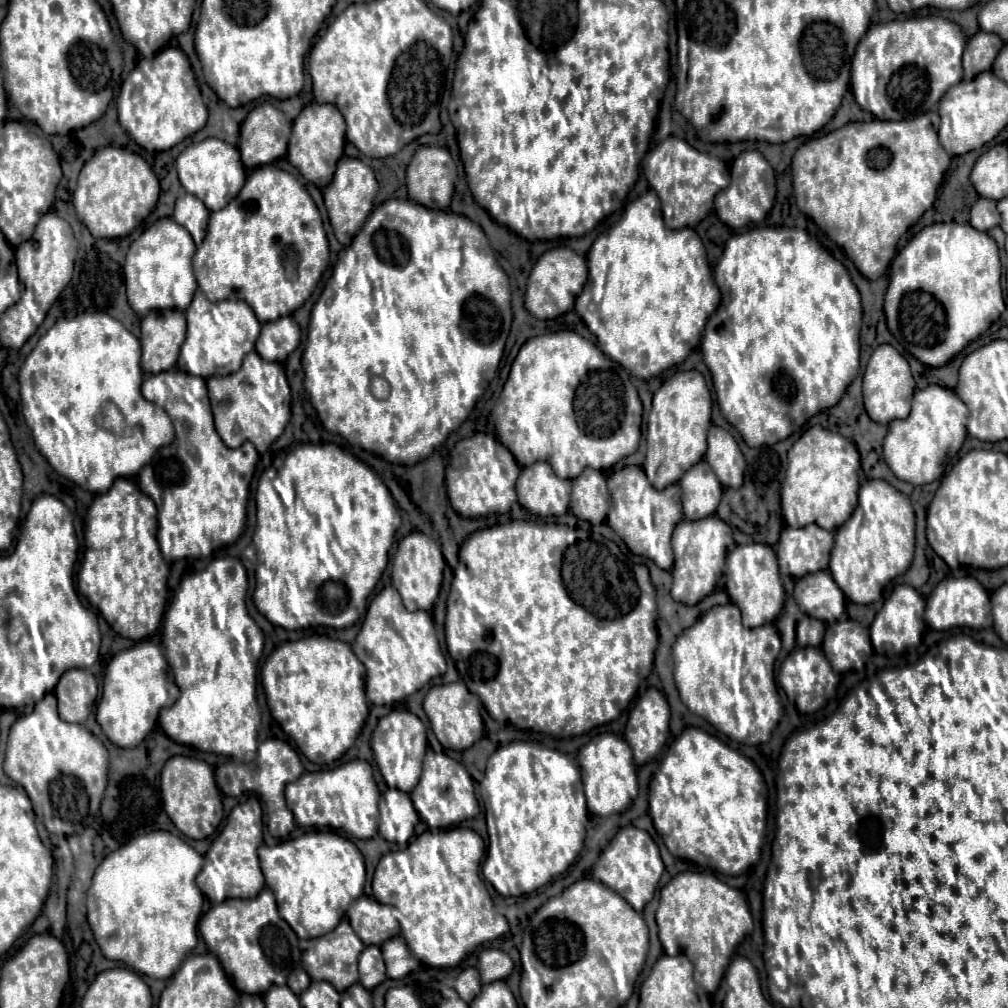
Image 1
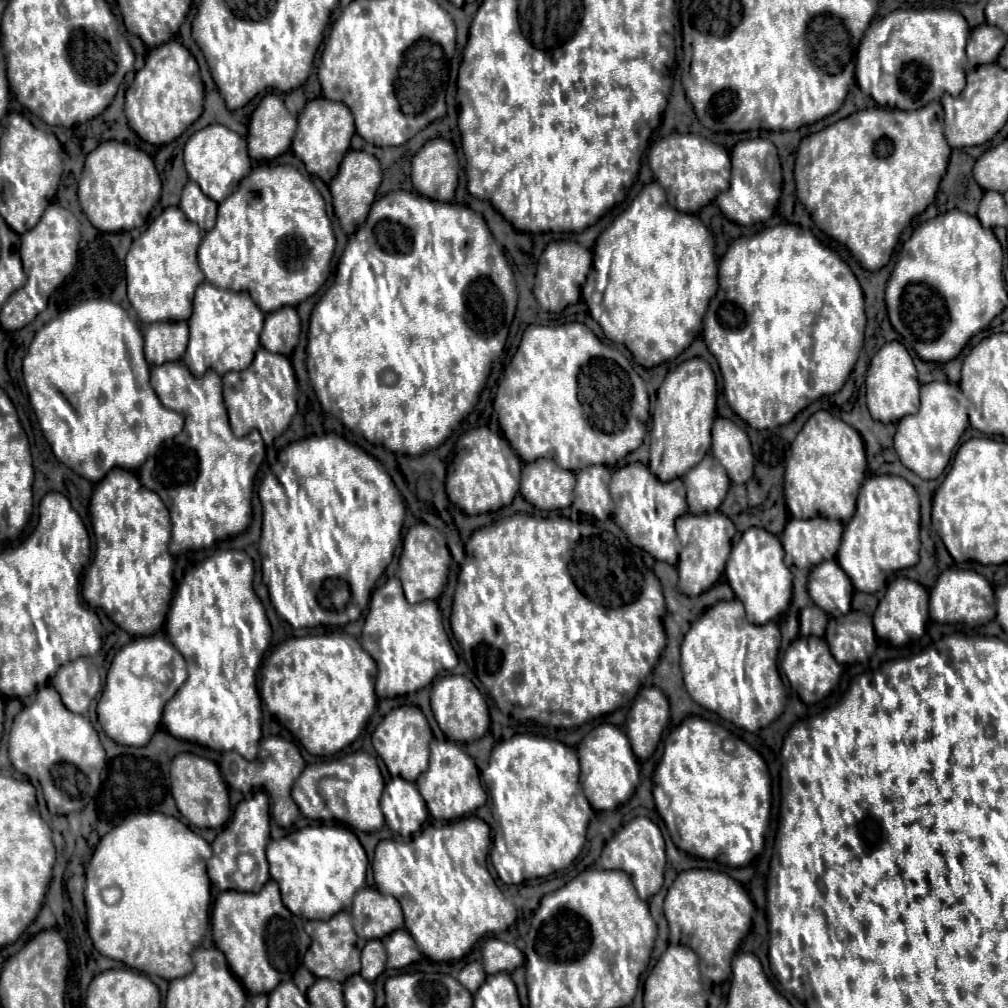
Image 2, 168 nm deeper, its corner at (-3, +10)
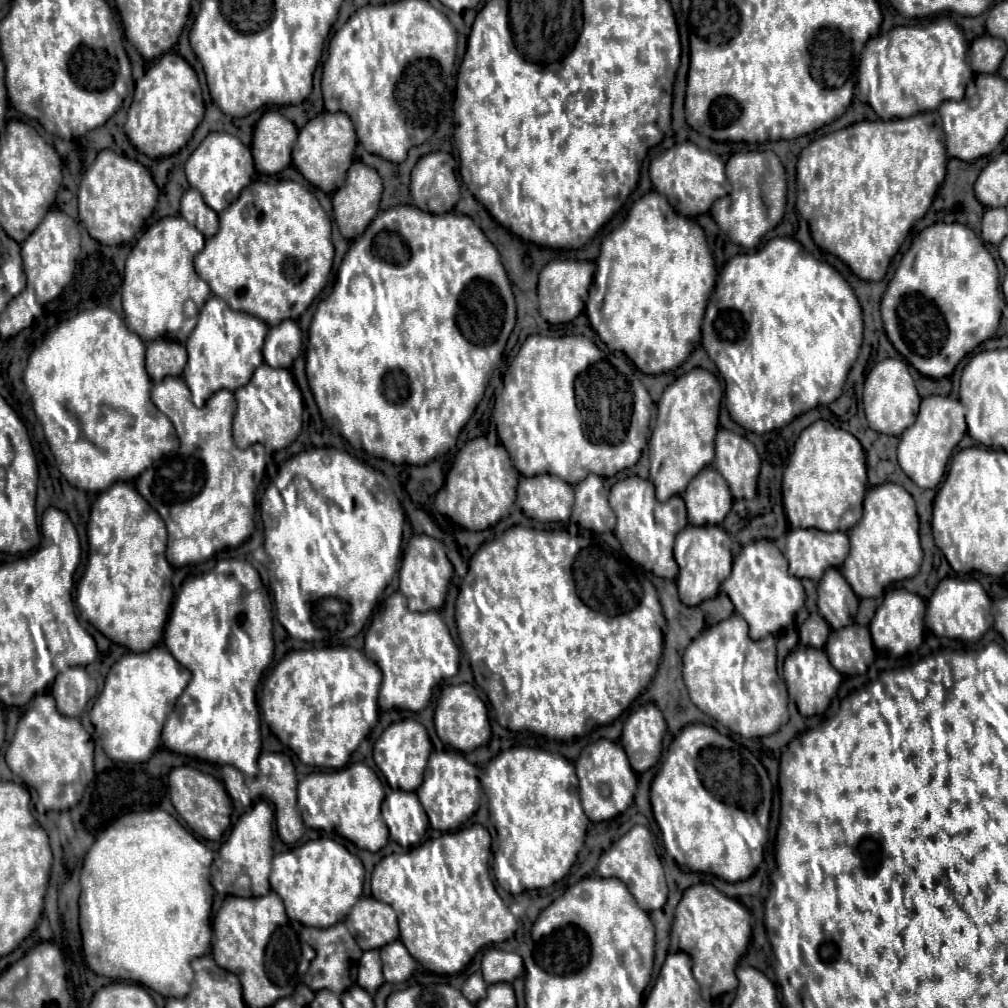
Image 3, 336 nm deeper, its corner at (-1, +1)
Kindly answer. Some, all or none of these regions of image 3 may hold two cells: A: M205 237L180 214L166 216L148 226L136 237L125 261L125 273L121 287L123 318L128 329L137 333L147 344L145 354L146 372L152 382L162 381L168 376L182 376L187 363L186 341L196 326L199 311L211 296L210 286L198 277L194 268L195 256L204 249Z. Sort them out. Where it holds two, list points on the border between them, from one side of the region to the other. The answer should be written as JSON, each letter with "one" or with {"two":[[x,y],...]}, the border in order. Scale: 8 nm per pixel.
{"A":{"two":[[146,343],[158,338],[167,338],[184,344]]}}

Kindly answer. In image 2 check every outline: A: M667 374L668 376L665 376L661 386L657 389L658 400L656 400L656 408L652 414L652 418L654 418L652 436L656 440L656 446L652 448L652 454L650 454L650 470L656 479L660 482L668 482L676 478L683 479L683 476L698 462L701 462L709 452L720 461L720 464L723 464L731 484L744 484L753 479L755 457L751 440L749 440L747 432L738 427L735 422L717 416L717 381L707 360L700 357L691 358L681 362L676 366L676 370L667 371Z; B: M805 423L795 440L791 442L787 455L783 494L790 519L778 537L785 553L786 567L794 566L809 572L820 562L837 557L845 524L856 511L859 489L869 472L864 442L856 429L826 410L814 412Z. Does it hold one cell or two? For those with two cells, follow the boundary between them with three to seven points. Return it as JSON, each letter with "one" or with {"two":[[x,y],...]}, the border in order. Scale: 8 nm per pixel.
{"A":{"two":[[717,417],[713,420],[710,429],[710,451]]},"B":{"two":[[790,518],[807,518],[822,515],[838,519],[844,525]]}}

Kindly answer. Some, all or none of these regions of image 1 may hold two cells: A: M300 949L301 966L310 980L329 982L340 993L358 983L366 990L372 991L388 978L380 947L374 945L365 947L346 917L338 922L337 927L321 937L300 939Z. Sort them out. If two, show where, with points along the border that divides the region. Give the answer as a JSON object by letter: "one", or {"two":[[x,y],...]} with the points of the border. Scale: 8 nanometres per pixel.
{"A":{"two":[[365,947],[357,958],[357,973],[360,982]]}}

